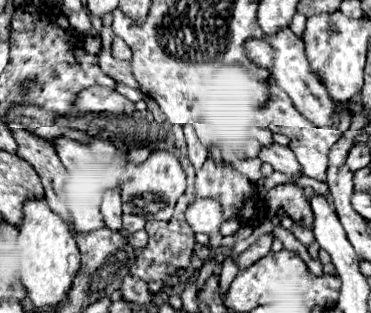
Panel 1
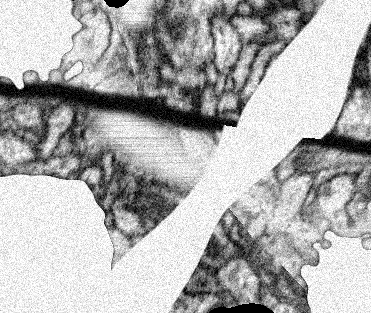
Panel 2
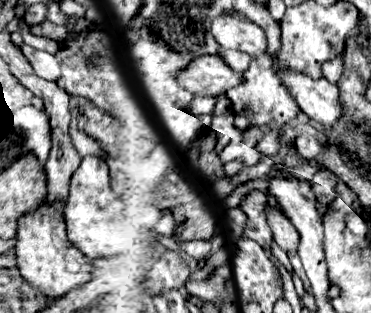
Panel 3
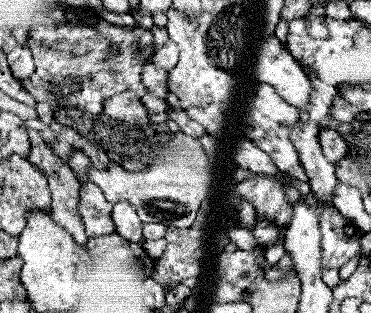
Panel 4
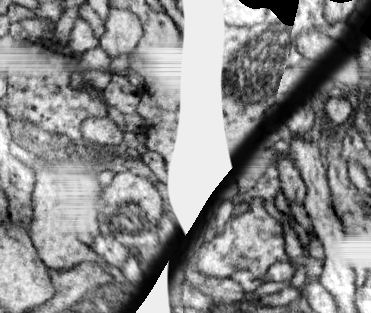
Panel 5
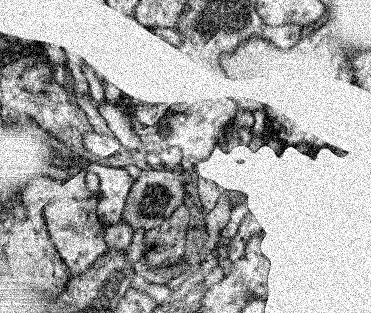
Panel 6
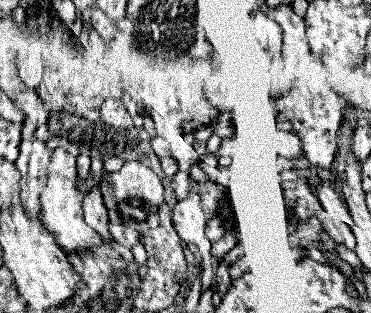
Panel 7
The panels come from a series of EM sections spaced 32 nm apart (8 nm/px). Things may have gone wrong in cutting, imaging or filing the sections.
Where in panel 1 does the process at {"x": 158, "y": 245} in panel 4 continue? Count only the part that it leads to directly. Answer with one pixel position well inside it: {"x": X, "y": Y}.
{"x": 138, "y": 240}

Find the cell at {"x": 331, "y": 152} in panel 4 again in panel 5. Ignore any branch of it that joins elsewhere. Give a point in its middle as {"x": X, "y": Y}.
{"x": 340, "y": 111}

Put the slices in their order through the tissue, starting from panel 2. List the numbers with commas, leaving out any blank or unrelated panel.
2, 6, 3, 5, 7, 1, 4

